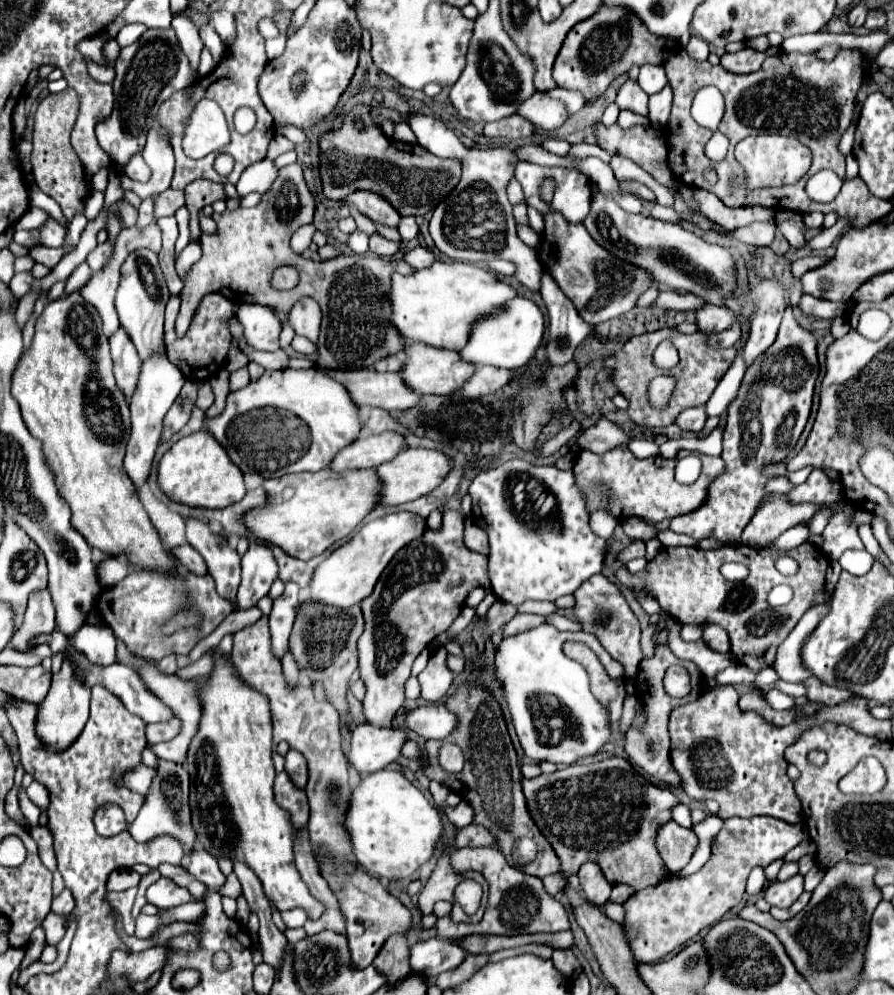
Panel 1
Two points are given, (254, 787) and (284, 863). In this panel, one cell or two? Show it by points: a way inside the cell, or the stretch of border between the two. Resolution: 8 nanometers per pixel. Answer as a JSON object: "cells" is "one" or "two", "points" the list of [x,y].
{"cells":"one","points":[[255,825],[277,850]]}

